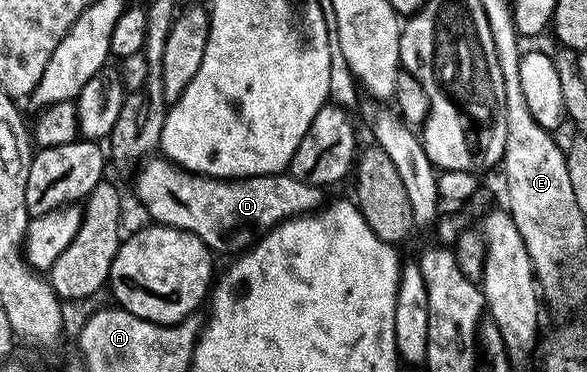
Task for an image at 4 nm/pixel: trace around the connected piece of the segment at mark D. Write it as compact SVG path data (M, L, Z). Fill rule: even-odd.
M147 158L138 165L135 196L156 224L168 224L189 230L205 242L212 253L239 254L252 243L254 234L270 232L294 216L306 216L322 207L324 189L317 184L301 182L286 171L268 176L243 176L240 180L219 180L188 172L166 158Z

